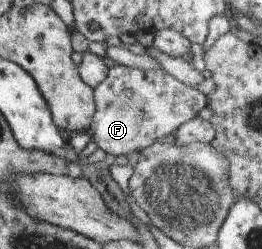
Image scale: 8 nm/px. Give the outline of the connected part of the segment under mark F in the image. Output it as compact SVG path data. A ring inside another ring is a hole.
M123 65L110 66L106 78L93 88L94 116L90 120L88 135L100 150L112 156L129 157L130 152L140 152L144 147L154 144L180 128L184 122L192 120L207 105L207 97L197 88L182 84L162 69L140 70Z

